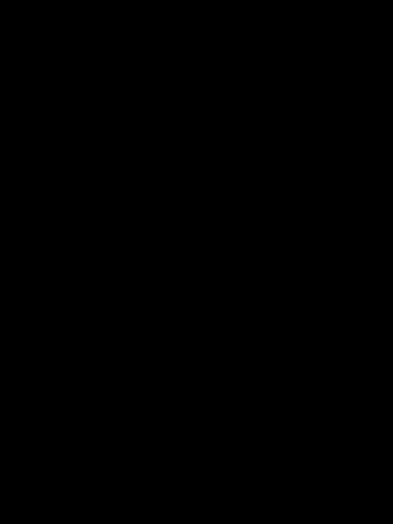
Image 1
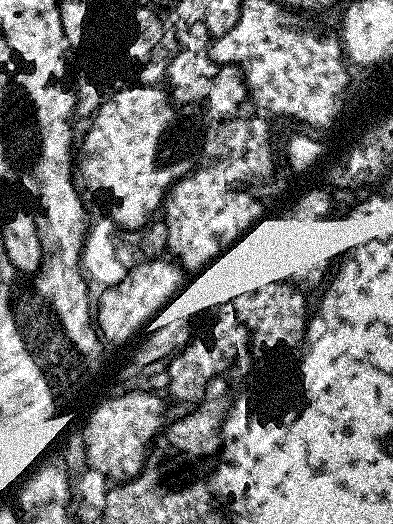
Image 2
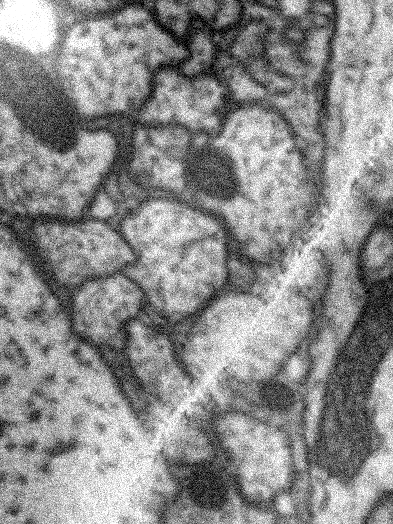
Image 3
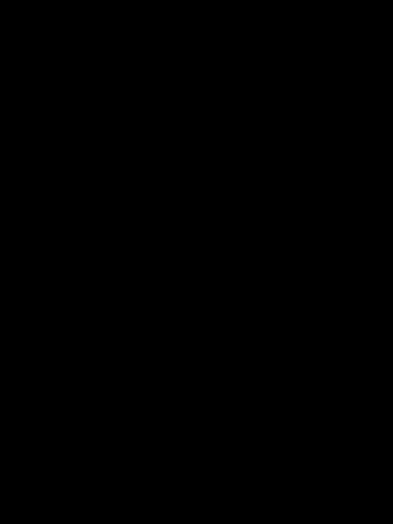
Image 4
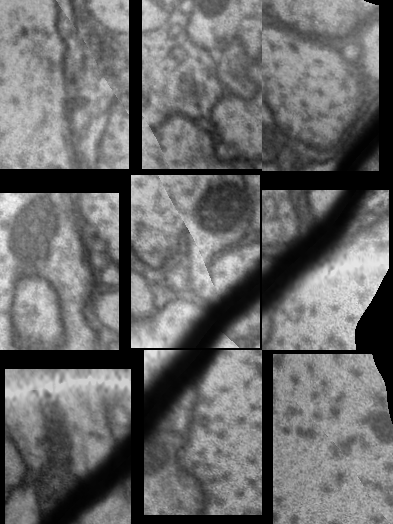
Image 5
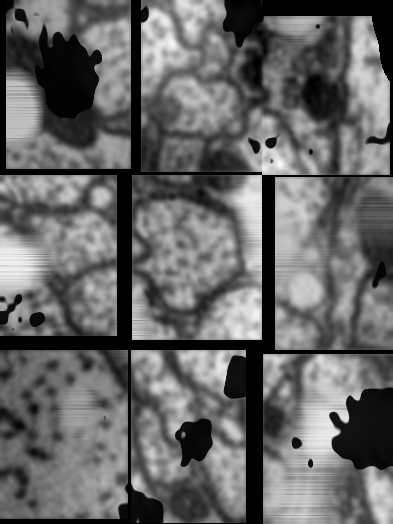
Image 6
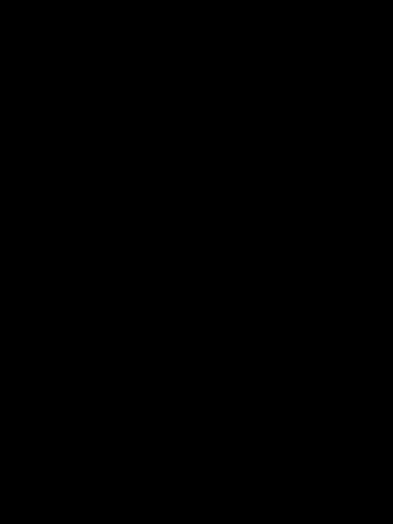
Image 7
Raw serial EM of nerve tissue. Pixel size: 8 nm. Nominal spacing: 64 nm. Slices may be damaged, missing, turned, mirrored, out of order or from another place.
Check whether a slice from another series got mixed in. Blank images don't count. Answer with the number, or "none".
none

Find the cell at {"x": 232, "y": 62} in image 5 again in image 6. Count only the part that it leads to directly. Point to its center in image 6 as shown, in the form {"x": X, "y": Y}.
{"x": 217, "y": 53}

